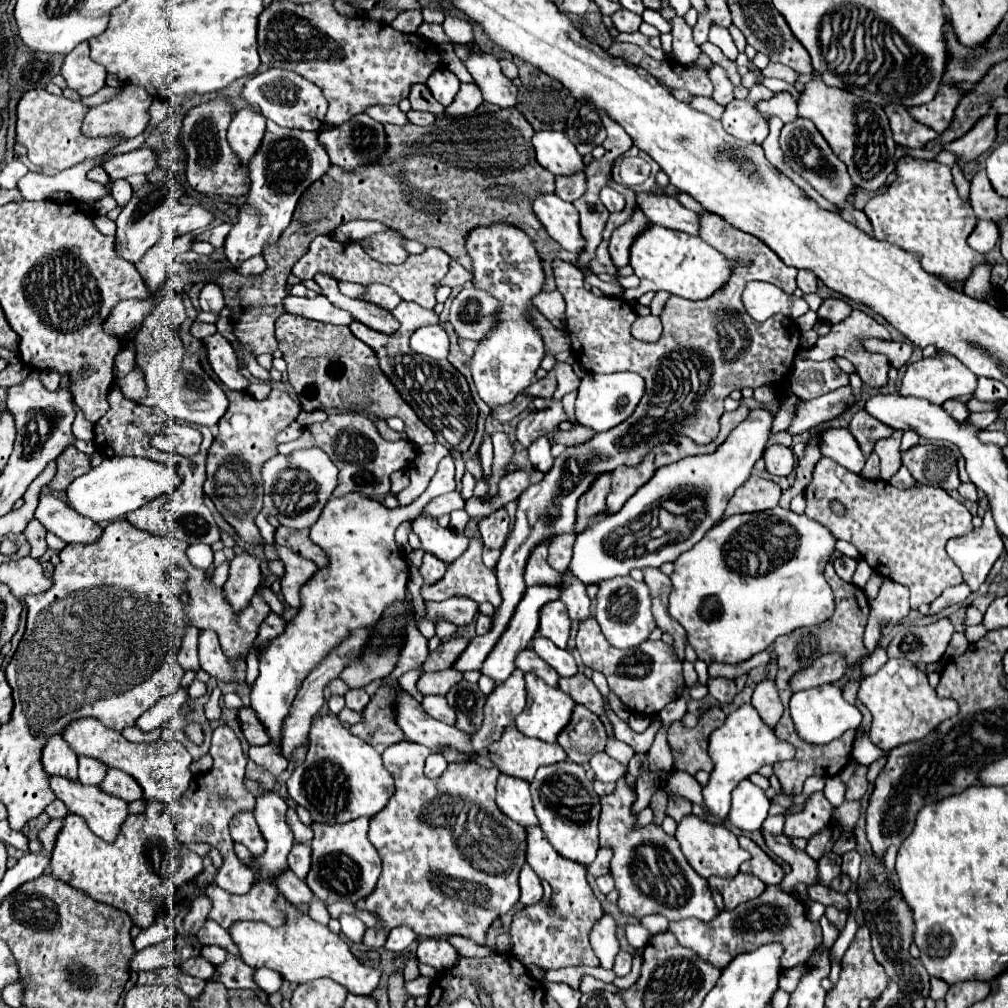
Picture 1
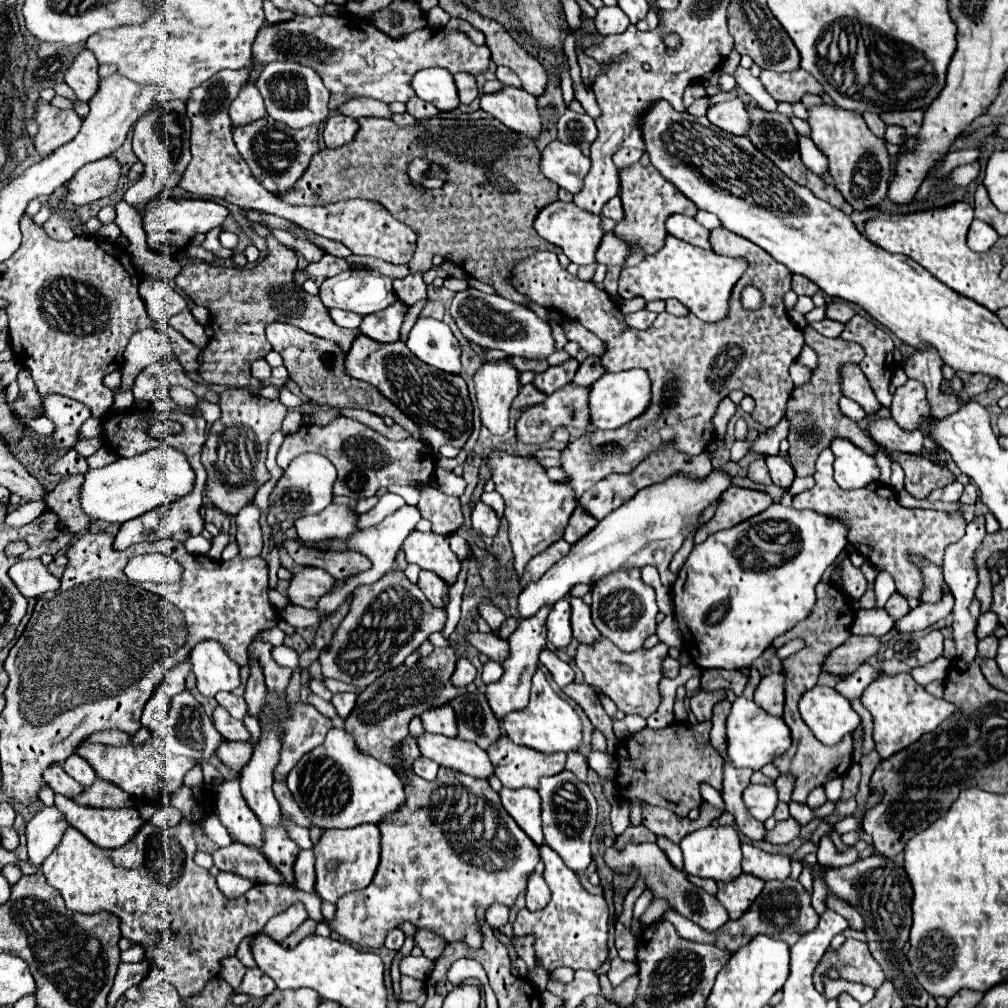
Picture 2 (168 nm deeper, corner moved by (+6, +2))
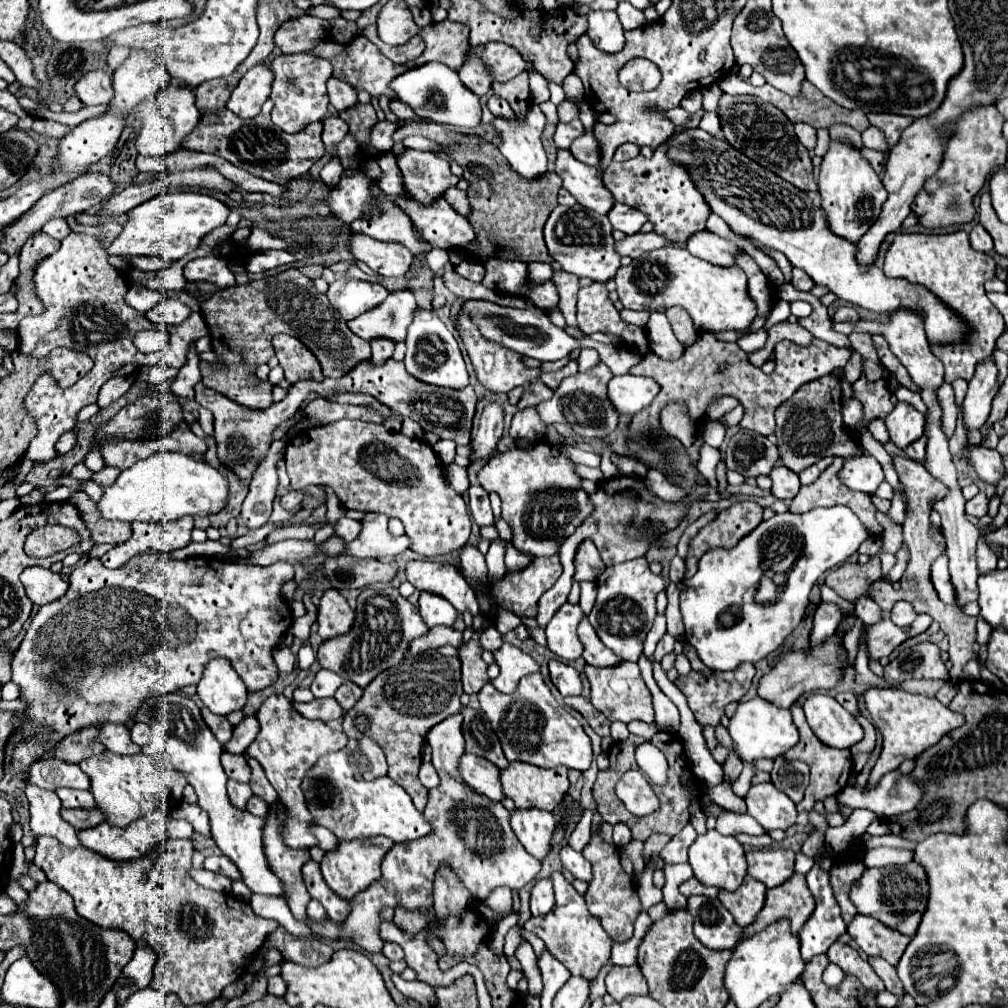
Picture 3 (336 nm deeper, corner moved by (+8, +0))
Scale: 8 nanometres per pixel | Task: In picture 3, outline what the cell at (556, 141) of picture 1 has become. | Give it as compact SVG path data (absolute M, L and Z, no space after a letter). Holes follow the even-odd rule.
M568 150L558 152L556 160L556 174L562 178L564 188L584 206L598 214L608 214L612 210L614 196L604 186L602 178L598 178L598 168L584 166L582 162L576 162Z

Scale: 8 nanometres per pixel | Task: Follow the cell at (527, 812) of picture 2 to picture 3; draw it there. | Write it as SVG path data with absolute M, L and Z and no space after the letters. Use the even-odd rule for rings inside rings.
M516 810L512 812L510 824L522 846L542 862L552 848L552 834L556 826L554 816L544 810Z

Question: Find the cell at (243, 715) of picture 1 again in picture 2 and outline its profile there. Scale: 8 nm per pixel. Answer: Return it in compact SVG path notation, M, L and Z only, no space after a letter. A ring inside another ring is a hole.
M218 706L214 710L214 726L222 734L224 740L236 740L236 742L248 742L250 740L250 732L242 724L242 720L232 718L228 714L228 710L222 706Z

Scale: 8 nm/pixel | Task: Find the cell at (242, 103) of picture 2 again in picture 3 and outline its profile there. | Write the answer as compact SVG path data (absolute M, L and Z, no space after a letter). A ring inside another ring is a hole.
M258 64L250 68L234 88L226 108L234 112L238 118L254 118L260 114L260 106L270 96L270 84L274 80L274 72L266 64Z

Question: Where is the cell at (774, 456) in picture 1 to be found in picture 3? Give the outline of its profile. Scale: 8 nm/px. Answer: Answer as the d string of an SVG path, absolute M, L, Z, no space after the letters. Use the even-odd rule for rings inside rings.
M776 466L770 474L772 478L772 494L778 498L778 500L792 500L798 490L800 490L800 480L798 480L798 474L788 470L786 466Z

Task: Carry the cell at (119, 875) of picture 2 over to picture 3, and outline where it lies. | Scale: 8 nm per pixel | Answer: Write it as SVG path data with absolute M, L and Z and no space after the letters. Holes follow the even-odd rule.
M40 836L34 864L50 882L74 898L76 912L82 918L102 928L128 932L134 940L144 940L158 954L150 986L172 992L184 1006L190 1006L220 998L224 986L248 970L248 958L276 930L276 922L258 918L248 902L196 884L188 876L192 852L192 840L168 840L148 858L116 862L84 846L68 848L56 838Z

